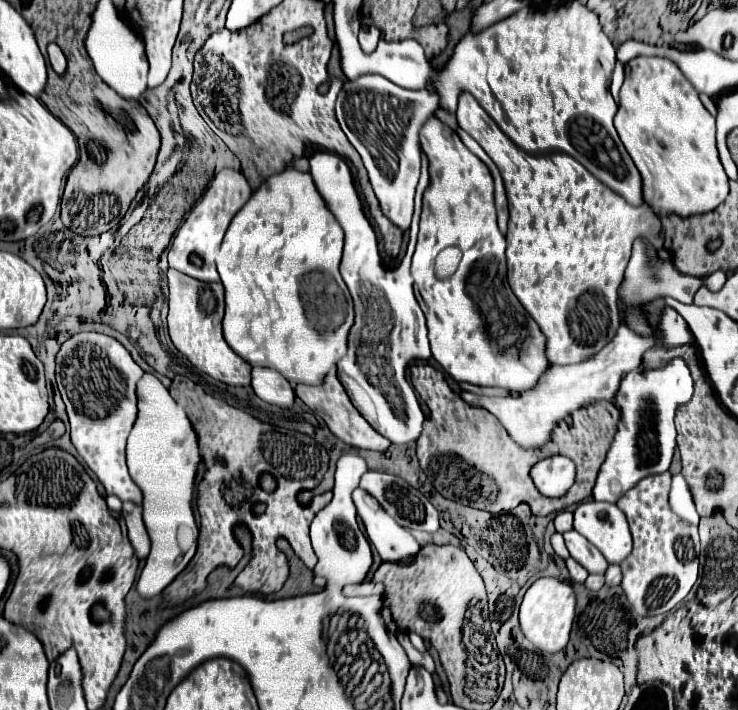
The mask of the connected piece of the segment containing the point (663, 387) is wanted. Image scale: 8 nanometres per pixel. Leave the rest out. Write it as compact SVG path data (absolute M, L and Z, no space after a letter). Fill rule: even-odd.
M675 359L675 363L667 363L665 367L657 369L651 369L641 363L635 371L623 377L615 397L615 407L621 411L619 429L615 441L611 443L607 459L597 475L597 483L593 489L593 497L597 501L615 503L625 491L635 487L643 477L659 475L669 469L675 451L675 425L673 425L675 409L687 403L691 395L693 395L693 379L683 359ZM617 483L623 489L621 493L617 491Z

